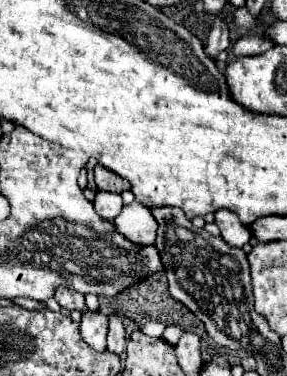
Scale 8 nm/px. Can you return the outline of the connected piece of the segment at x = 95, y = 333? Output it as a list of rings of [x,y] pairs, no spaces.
[[[85,312],[81,318],[81,338],[97,352],[105,352],[105,336],[107,336],[107,316],[101,312]]]

